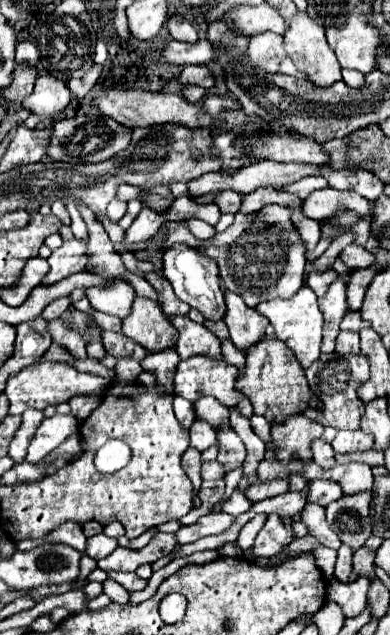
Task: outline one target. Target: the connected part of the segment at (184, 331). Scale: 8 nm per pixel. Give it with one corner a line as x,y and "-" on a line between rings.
170,316
170,322
180,332
174,346
180,358
190,358
194,354
220,358
220,340
206,326
192,322
188,316

